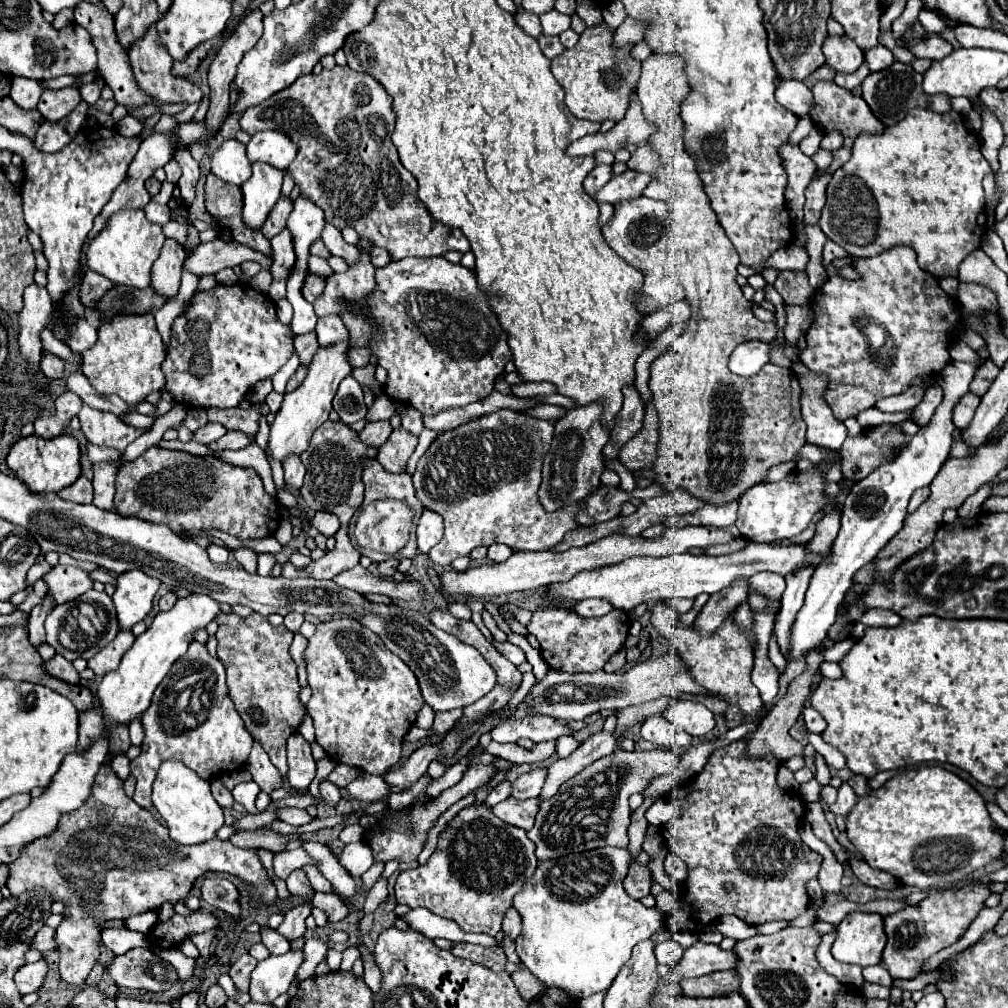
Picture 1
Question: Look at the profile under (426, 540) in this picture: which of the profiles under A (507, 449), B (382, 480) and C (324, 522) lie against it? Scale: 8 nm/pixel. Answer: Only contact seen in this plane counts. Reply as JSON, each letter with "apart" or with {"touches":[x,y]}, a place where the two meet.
{"A":{"touches":[442,523]},"B":{"touches":[420,516]},"C":"apart"}

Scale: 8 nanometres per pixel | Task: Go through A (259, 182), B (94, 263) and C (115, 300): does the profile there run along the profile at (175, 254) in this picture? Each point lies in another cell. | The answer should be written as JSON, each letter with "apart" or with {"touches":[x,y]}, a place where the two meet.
{"A":"apart","B":{"touches":[155,261]},"C":{"touches":[158,293]}}

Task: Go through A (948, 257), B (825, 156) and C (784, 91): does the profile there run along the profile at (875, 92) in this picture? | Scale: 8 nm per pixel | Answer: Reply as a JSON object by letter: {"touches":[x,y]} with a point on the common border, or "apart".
{"A":{"touches":[916,108]},"B":"apart","C":"apart"}

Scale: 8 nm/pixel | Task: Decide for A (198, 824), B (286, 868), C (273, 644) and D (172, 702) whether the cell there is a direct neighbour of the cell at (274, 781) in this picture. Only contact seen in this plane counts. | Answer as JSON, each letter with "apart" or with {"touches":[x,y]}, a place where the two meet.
{"A":"apart","B":"apart","C":{"touches":[269,757]},"D":{"touches":[249,754]}}

